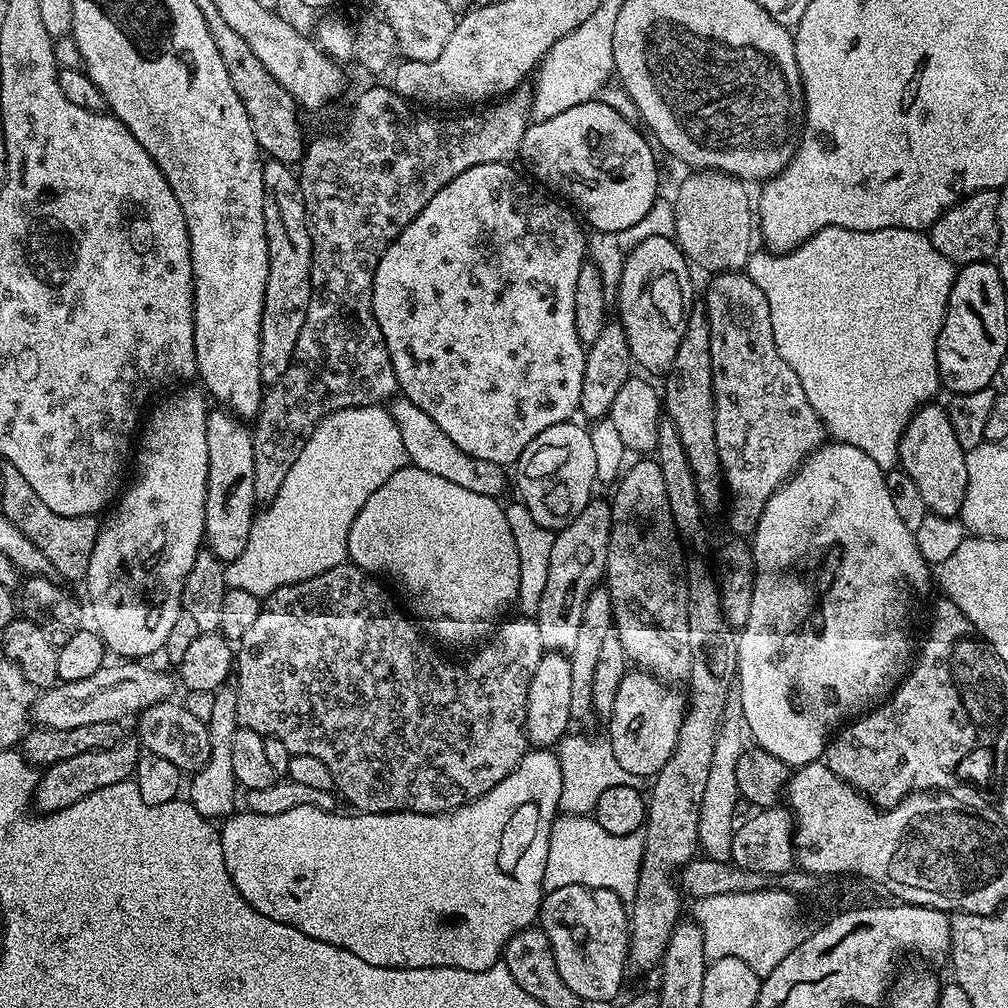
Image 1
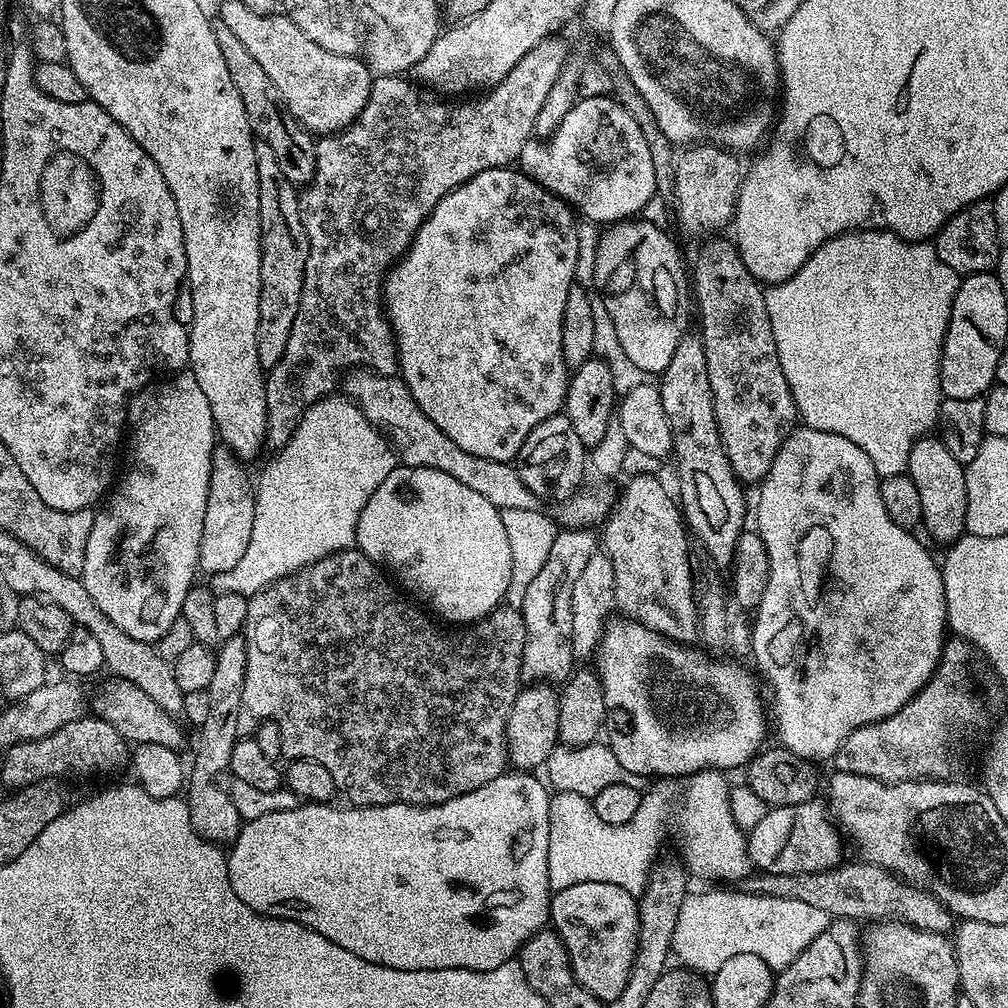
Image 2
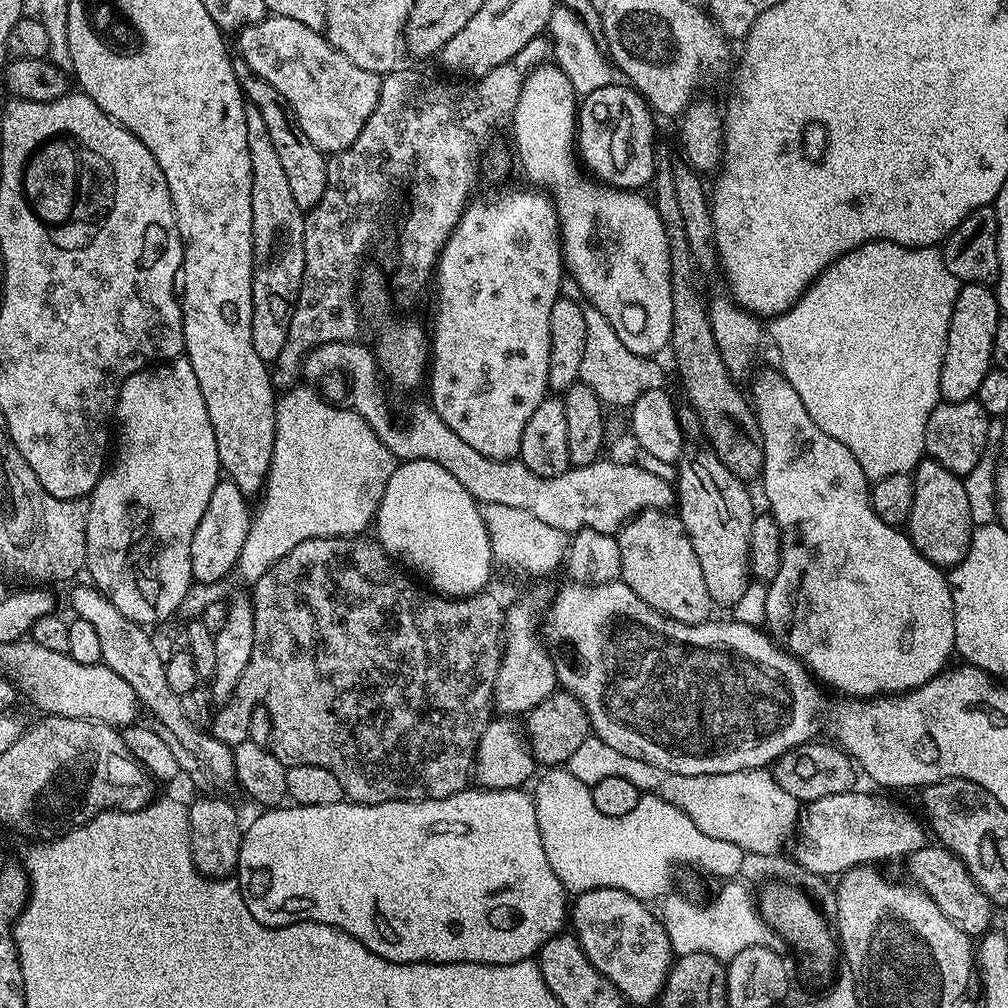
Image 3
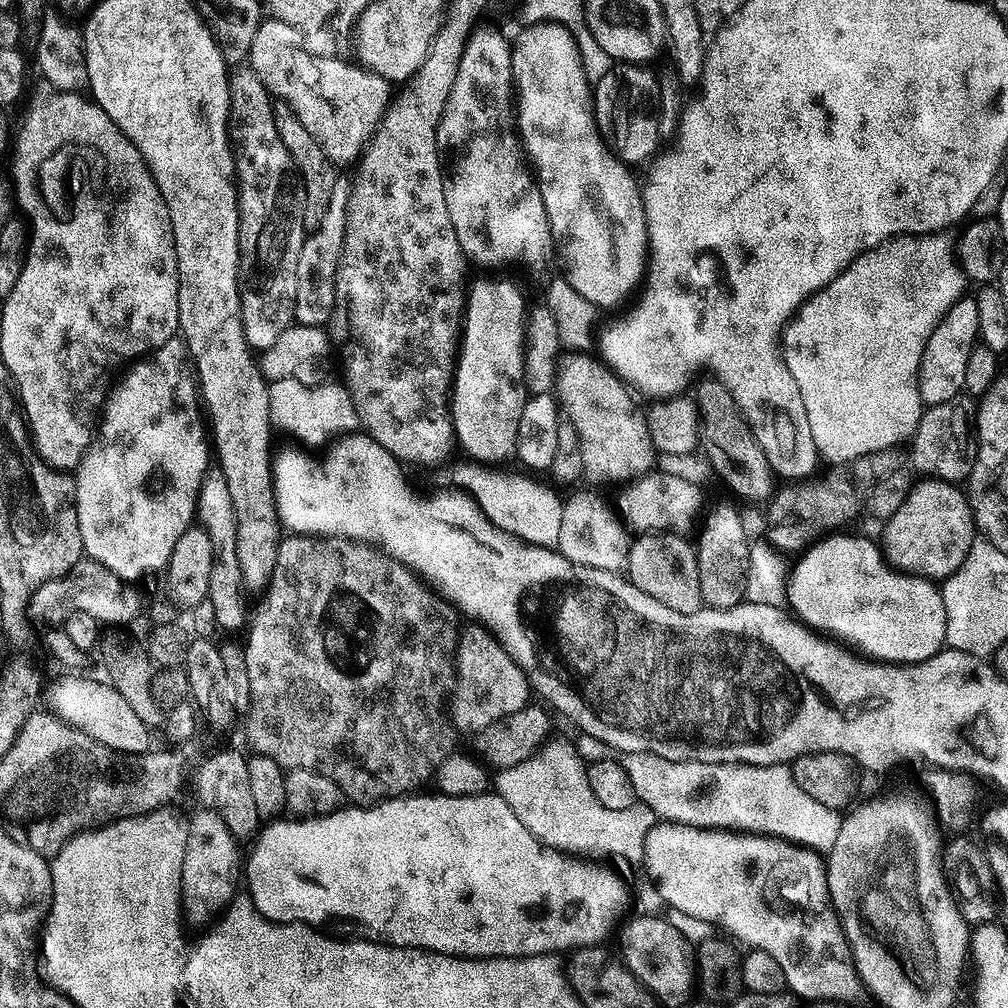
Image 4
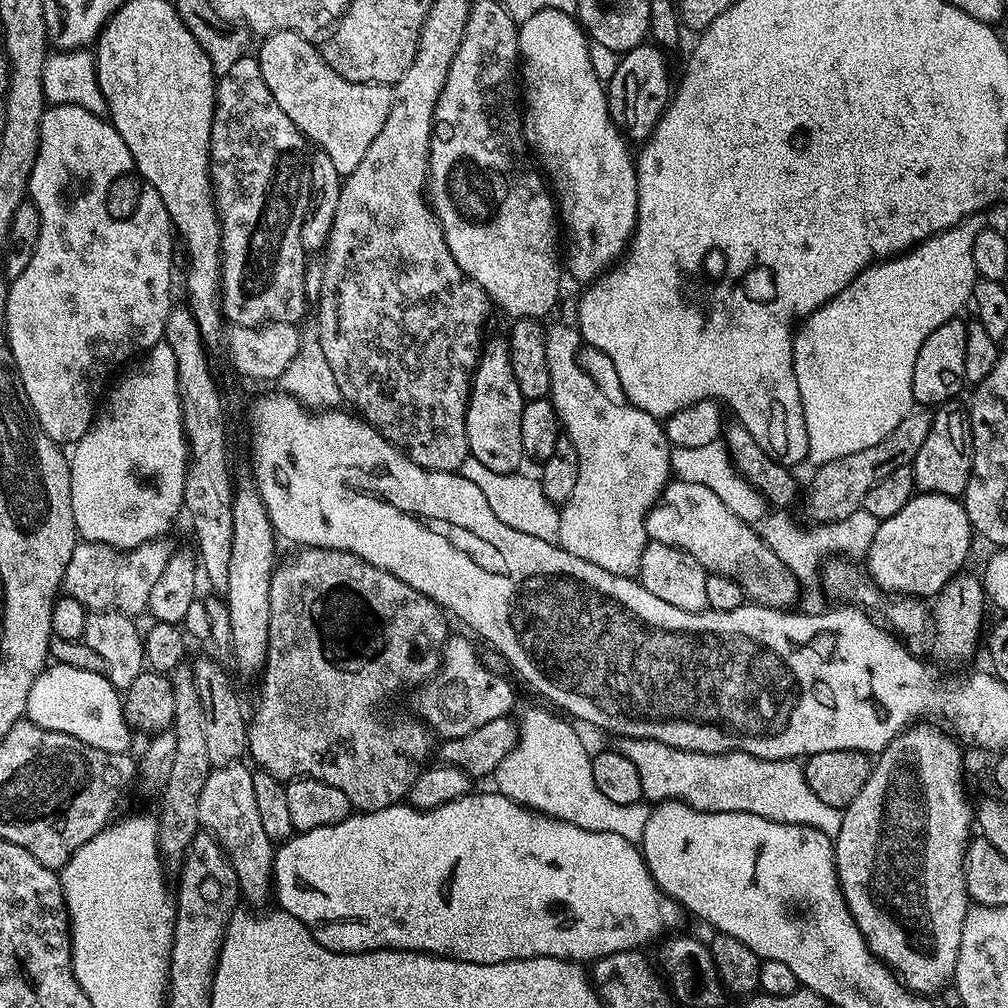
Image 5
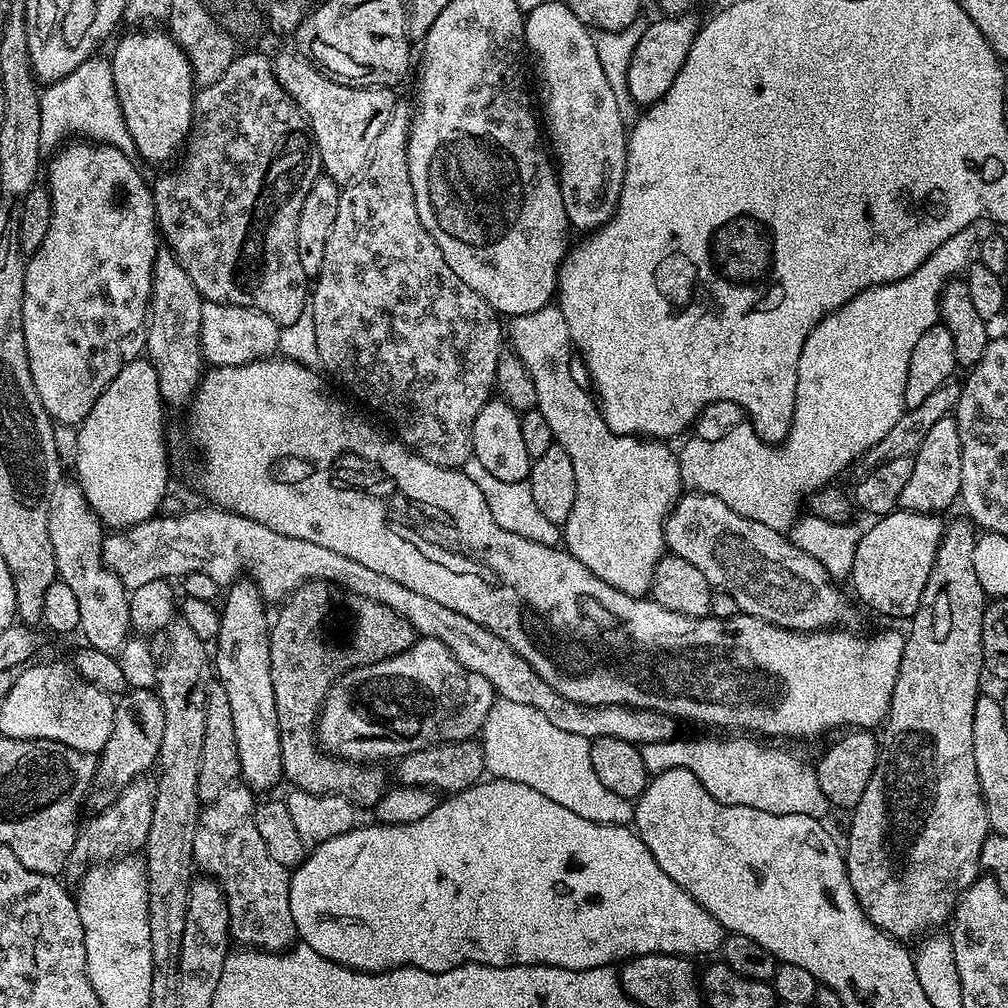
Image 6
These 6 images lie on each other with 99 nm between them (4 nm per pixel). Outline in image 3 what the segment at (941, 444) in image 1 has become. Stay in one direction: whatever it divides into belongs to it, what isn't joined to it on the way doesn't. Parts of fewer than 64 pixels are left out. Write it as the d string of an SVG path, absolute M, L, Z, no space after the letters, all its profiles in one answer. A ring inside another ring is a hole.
M921 460L914 469L914 510L910 510L910 518L906 525L908 537L912 539L914 547L931 564L951 570L963 562L971 546L973 529L963 479L946 470L946 466L942 466L936 460Z

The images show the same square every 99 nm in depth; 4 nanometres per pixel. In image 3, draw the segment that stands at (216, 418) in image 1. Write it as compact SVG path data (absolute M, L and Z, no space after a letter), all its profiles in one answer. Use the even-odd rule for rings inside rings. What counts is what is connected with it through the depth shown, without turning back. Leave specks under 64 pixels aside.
M222 478L214 486L214 494L210 494L210 502L206 502L206 514L202 514L202 522L198 522L198 530L194 530L194 538L190 542L190 570L192 579L197 584L218 584L227 581L228 575L233 575L238 558L242 554L242 546L246 542L246 534L252 525L253 513L248 512L249 499L234 482Z

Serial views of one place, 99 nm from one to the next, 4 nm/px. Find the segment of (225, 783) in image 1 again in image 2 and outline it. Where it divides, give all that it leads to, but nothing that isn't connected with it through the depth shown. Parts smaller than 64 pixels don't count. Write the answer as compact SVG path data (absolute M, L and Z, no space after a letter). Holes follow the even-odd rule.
M243 635L232 636L215 649L216 666L207 690L210 710L206 722L198 725L200 749L196 752L196 761L193 762L192 768L190 764L190 775L186 780L186 799L194 830L208 843L221 846L231 845L242 827L238 810L234 810L234 802L230 802L227 787L221 781L219 784L216 779L228 772L230 750L234 750L241 735L240 711L245 707L242 702L242 686L246 682L247 649Z

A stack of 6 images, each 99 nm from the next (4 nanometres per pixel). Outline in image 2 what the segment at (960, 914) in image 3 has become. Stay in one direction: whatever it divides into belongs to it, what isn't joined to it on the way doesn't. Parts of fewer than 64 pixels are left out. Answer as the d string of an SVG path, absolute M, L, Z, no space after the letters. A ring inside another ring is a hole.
M841 862L824 872L776 874L757 871L739 881L741 892L753 892L755 896L773 896L774 898L794 898L798 902L807 902L817 910L826 910L834 918L854 920L857 922L873 921L876 917L896 917L913 928L924 928L927 932L948 934L953 931L954 917L937 896L931 896L922 888L905 882L901 877L887 872L882 866L859 862L847 864Z

